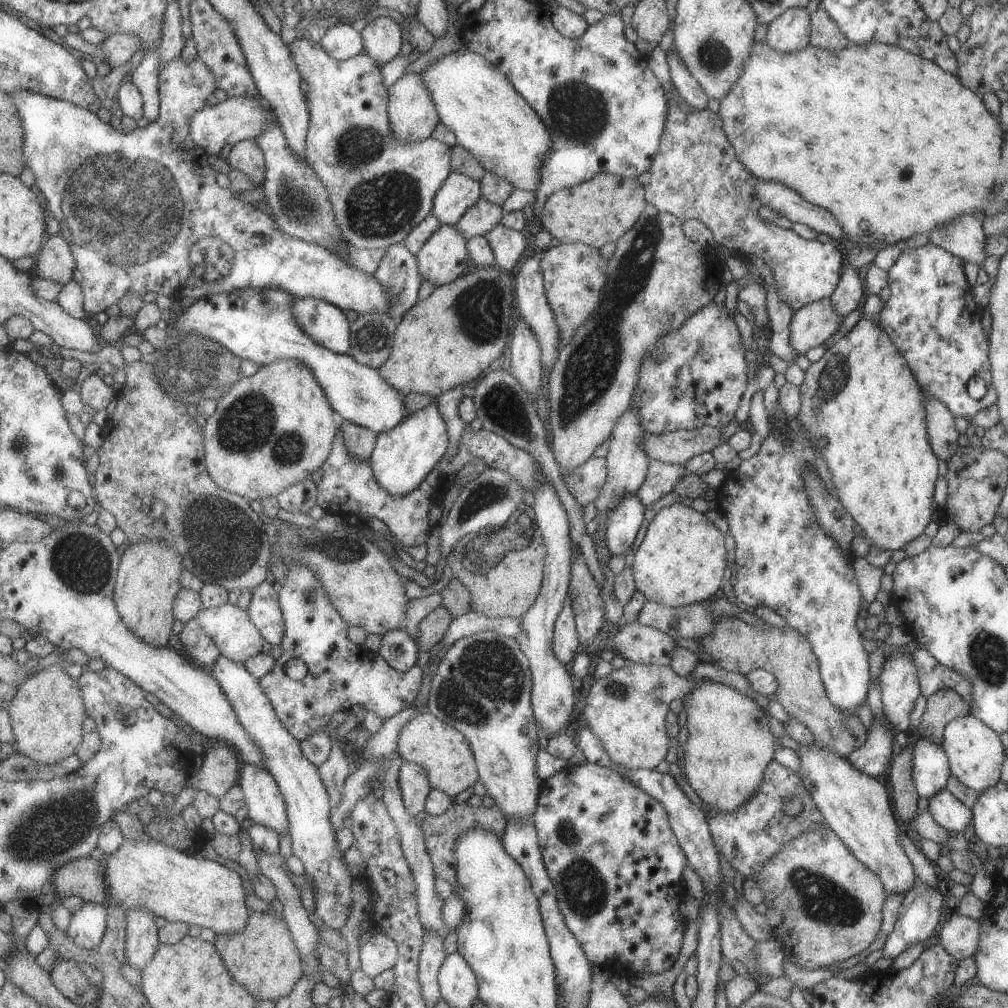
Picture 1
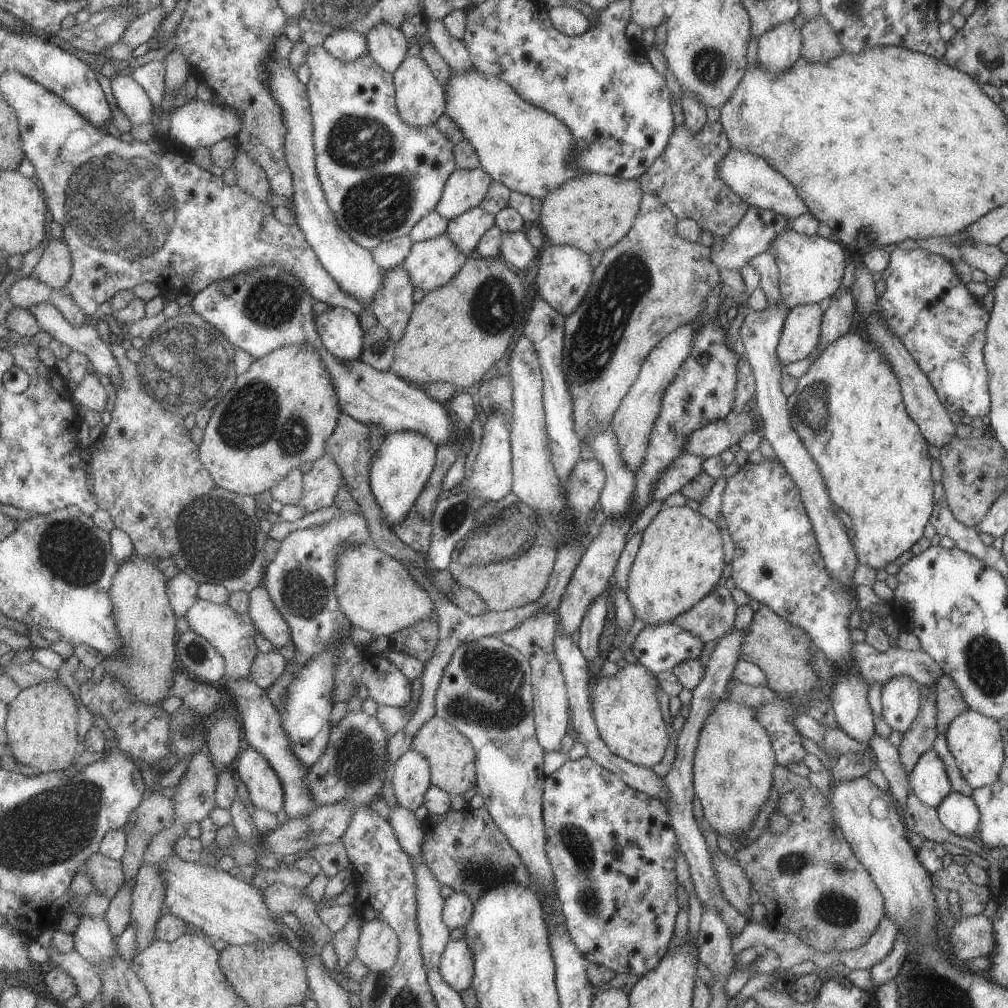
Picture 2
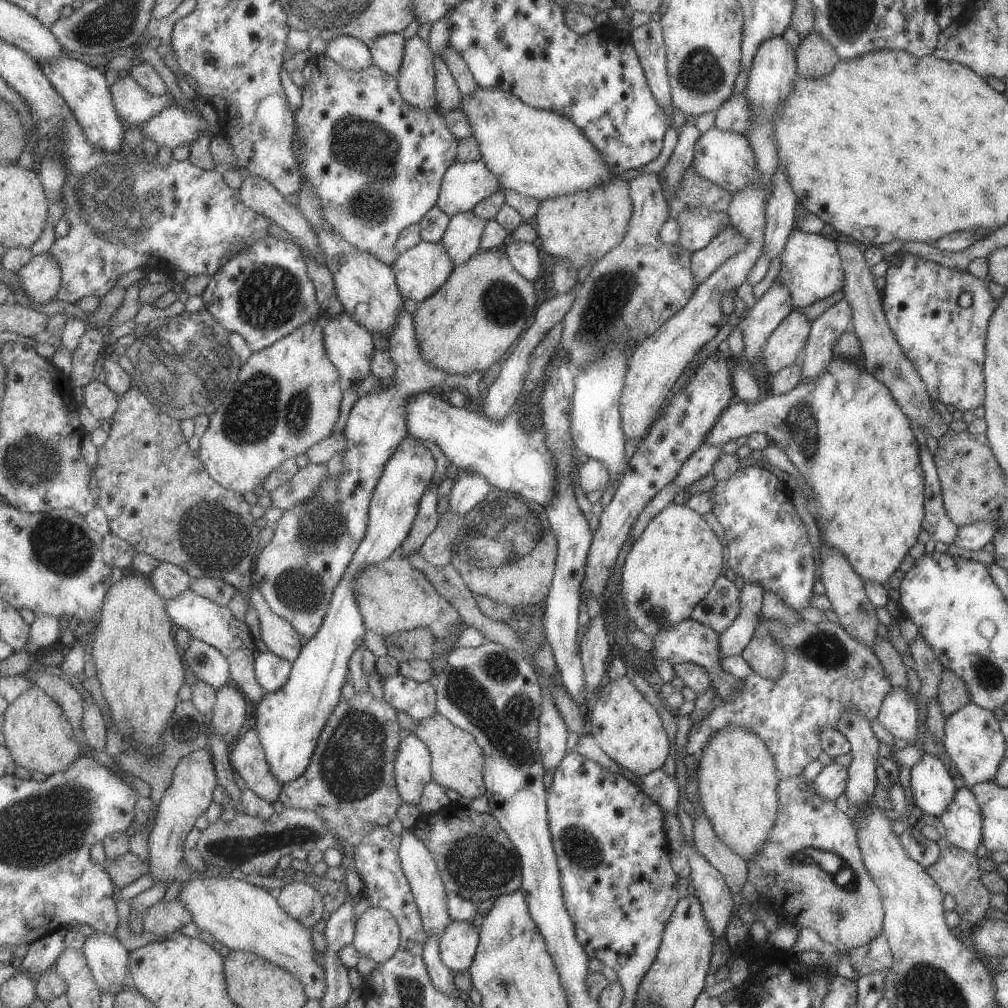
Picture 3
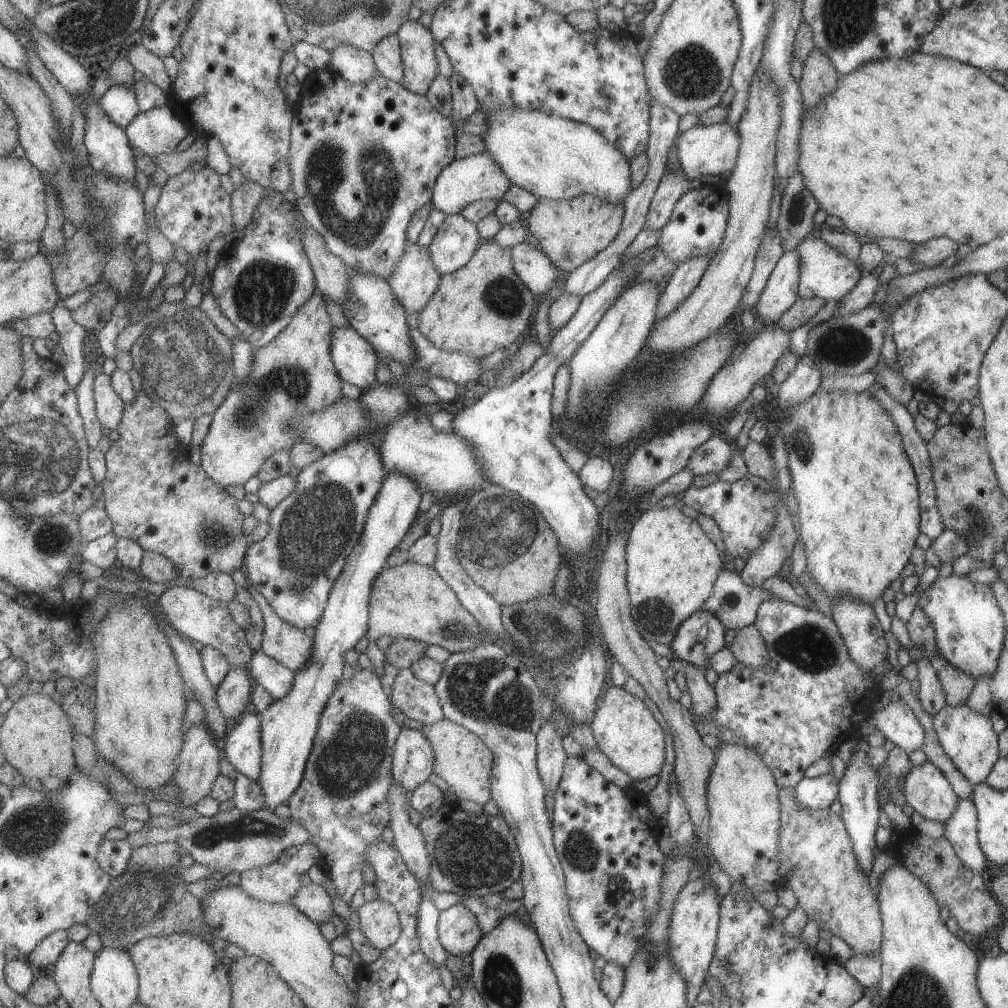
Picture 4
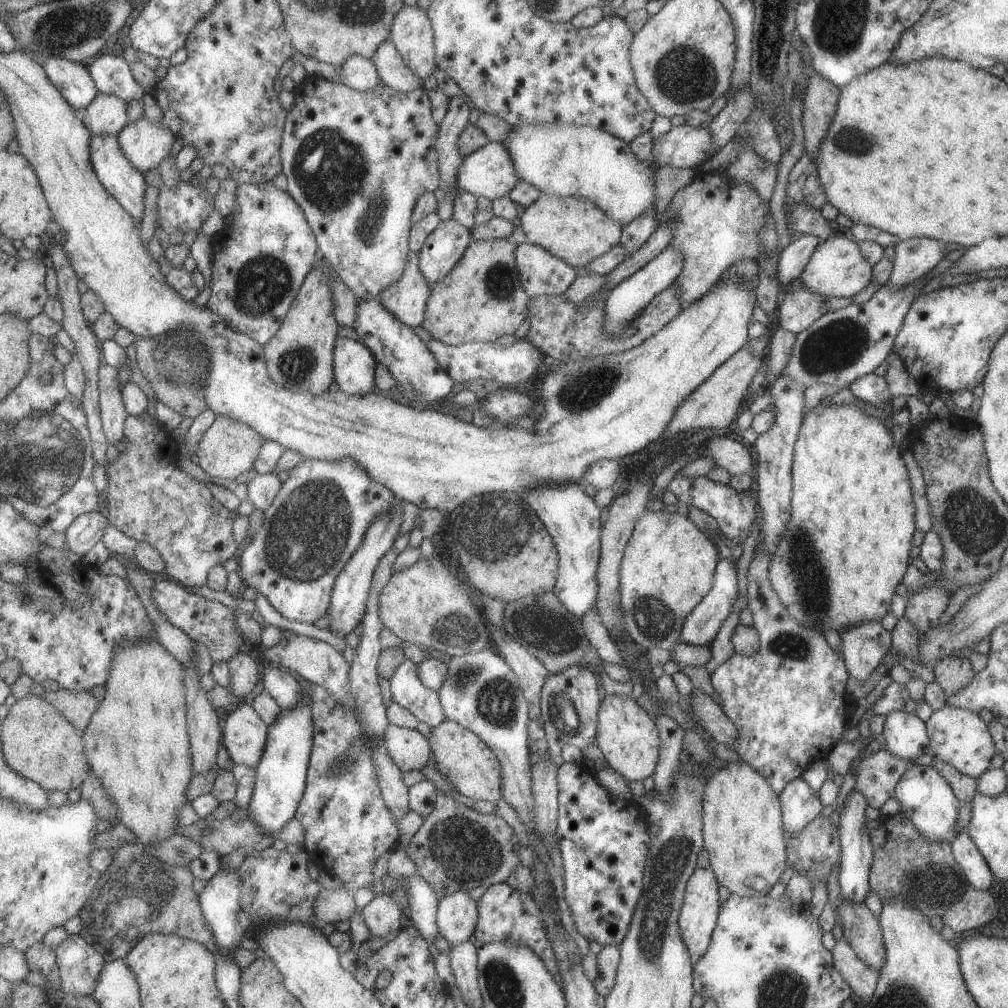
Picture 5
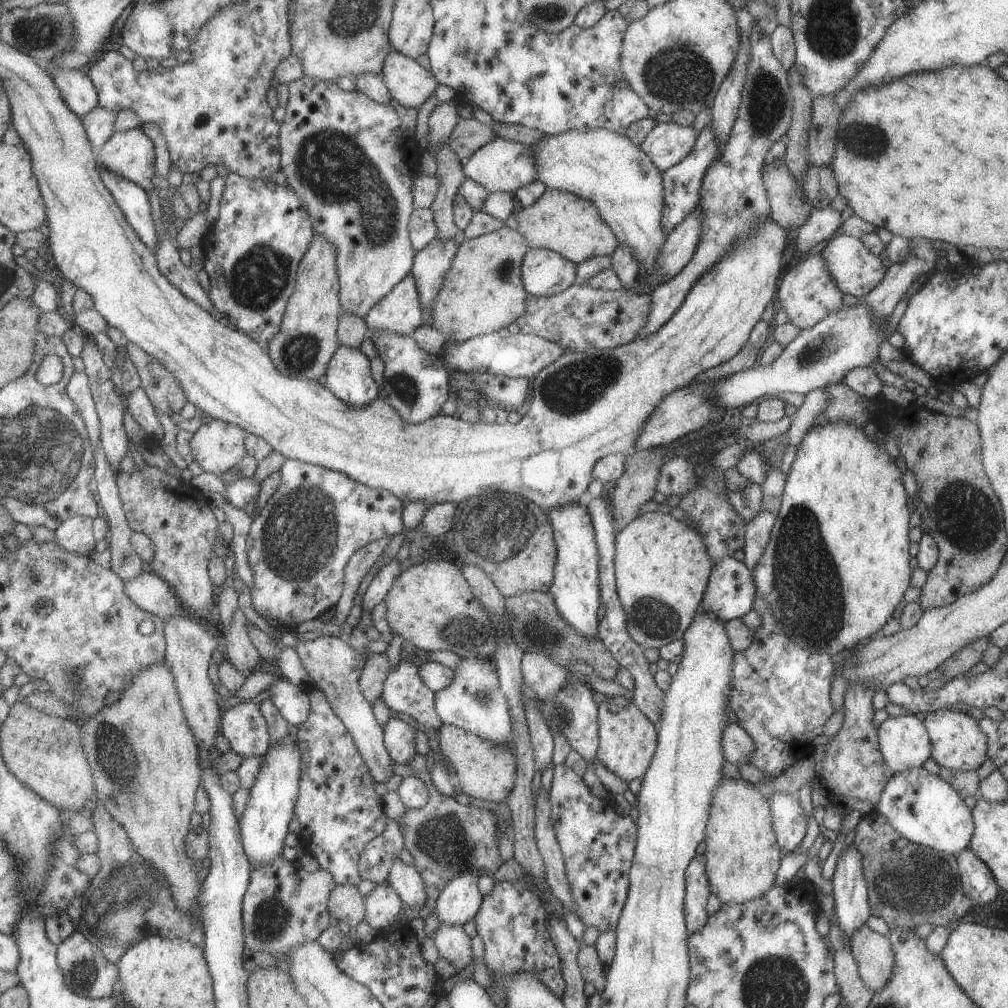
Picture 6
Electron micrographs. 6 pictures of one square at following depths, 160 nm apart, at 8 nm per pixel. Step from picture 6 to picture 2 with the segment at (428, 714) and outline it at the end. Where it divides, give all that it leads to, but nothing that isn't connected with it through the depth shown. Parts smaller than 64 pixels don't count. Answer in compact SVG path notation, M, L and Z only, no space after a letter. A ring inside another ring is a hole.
M341 511L338 517L322 525L298 528L281 541L275 558L266 568L264 585L273 602L287 619L292 630L296 649L294 659L288 660L286 672L267 689L271 702L281 711L288 701L288 688L297 678L299 671L317 655L334 651L338 655L337 685L334 688L334 702L349 702L356 696L359 686L365 686L369 696L378 705L403 707L413 700L413 682L386 656L372 654L355 645L349 630L353 624L339 602L335 585L338 584L338 554L347 546L371 543L368 520L361 514Z

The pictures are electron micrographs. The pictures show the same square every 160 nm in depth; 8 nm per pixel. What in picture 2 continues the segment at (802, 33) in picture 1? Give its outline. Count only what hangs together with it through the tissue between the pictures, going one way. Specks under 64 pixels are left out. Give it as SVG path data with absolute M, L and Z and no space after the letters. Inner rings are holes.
M792 20L782 22L758 36L756 62L769 73L788 69L799 57L800 29Z

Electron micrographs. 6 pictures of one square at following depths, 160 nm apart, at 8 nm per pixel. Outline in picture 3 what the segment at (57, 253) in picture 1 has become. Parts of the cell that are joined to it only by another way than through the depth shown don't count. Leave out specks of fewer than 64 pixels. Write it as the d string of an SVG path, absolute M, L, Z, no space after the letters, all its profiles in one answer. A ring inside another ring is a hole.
M50 251L36 255L30 264L17 272L23 292L33 304L46 304L58 298L63 272L59 262Z

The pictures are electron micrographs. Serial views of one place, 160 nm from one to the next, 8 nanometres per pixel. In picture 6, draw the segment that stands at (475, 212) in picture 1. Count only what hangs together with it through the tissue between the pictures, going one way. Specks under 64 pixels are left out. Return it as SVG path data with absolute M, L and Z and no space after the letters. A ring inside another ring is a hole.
M437 236L427 248L416 254L413 274L422 299L423 326L433 327L433 304L439 298L459 246L455 238L443 240Z

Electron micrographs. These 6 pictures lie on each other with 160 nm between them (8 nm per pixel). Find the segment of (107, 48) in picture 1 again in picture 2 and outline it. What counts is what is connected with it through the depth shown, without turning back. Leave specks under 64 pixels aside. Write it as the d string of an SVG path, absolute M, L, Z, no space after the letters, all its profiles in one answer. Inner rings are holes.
M161 4L151 12L137 17L130 22L127 30L122 34L121 42L132 49L149 42L158 32L163 20L167 18L164 5Z

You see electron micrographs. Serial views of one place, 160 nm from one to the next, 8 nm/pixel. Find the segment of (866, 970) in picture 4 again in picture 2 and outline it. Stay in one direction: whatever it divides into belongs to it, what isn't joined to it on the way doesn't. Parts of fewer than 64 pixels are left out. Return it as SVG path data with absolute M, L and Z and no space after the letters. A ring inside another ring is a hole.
M884 914L863 946L848 951L831 951L828 954L815 951L812 962L819 970L826 965L833 966L838 963L850 969L870 969L891 950L898 931L896 924Z

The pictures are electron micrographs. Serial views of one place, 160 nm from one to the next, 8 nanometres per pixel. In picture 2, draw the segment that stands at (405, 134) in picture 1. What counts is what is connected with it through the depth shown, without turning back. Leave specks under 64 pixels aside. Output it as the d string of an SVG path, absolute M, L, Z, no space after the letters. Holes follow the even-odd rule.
M408 56L394 72L396 82L396 102L399 114L407 124L414 127L430 127L446 114L446 87L435 76L428 62L420 56Z

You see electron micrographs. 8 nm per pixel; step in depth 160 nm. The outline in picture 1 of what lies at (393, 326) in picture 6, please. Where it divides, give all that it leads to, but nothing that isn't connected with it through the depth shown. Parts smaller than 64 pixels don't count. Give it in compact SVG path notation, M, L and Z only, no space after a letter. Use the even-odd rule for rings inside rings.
M443 225L417 258L424 278L437 286L457 280L470 268L466 238L457 225Z

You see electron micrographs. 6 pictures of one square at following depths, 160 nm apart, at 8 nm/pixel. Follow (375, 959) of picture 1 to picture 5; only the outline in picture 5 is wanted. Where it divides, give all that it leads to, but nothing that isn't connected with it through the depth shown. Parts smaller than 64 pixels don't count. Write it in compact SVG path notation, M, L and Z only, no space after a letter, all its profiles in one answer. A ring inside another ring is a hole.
M376 894L361 909L361 914L375 938L389 936L391 932L399 932L403 928L401 906L391 894Z

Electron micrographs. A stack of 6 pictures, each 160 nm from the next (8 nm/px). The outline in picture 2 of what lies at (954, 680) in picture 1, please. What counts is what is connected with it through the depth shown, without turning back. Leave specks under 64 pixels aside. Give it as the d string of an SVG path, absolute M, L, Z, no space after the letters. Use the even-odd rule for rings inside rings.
M853 643L852 644L852 657L854 662L852 665L859 671L860 677L864 683L871 686L874 682L882 684L887 682L889 678L905 675L912 678L917 684L923 684L926 687L935 684L938 678L944 674L940 666L921 649L914 651L906 651L900 647L891 645L886 651L875 650L867 643Z

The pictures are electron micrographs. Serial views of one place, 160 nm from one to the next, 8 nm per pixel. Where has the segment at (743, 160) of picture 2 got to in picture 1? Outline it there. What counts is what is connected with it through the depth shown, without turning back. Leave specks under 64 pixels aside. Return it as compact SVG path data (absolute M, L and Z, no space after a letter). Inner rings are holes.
M756 179L753 195L758 198L759 205L771 207L792 223L805 224L805 226L811 227L813 232L827 234L833 240L845 238L841 225L836 222L827 209L803 200L789 187L776 182Z

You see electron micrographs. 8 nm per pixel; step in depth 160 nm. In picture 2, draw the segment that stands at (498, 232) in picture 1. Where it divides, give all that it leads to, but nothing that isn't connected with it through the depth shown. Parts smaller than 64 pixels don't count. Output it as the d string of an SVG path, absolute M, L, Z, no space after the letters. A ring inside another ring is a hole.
M523 231L501 233L499 258L511 263L517 270L525 272L535 254L537 249L533 248Z

